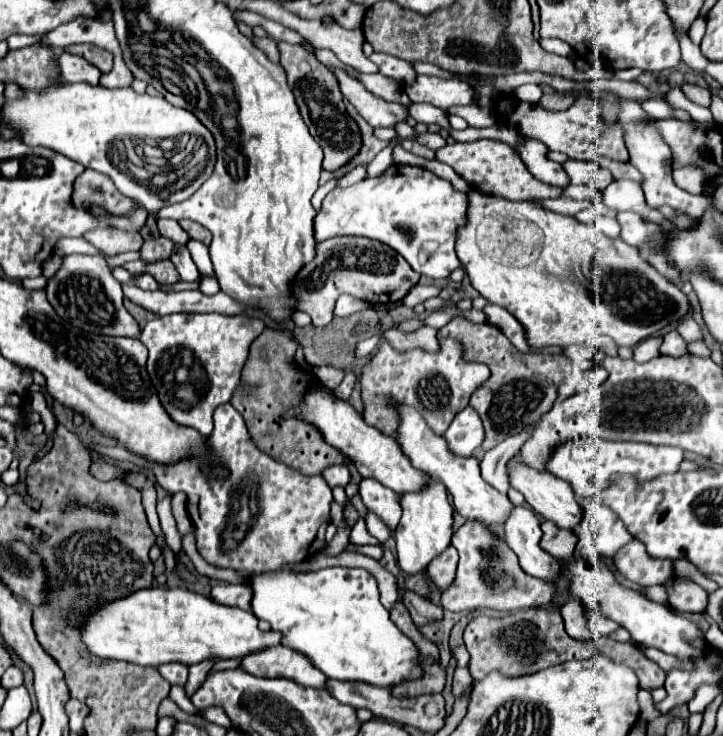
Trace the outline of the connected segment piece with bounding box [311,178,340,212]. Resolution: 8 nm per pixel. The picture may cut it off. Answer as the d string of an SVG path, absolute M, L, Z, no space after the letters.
M340 178L331 179L330 181L328 181L323 186L320 186L318 188L318 190L315 192L315 194L313 195L311 202L312 202L314 209L317 212L320 211L322 201L325 198L325 196L327 195L327 193L329 193L330 191L332 191L333 189L336 188L339 179Z

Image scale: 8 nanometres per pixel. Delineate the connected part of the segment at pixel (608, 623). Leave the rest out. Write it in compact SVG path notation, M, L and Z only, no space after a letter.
M595 609L587 613L587 621L589 621L591 631L597 633L597 635L609 635L609 633L613 633L613 631L619 629L619 623L603 617L603 615L601 615L599 611L595 611Z

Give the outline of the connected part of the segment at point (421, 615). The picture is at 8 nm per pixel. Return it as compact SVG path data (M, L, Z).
M403 589L401 601L409 609L415 625L423 625L425 621L437 621L437 619L443 617L443 609L441 607L435 607L433 603L429 603L427 599L423 599L419 593L415 593L411 589Z

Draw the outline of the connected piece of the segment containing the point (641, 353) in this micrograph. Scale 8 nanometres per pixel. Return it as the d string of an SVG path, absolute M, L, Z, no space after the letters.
M649 337L649 339L641 341L639 345L635 345L633 359L639 361L639 363L645 363L645 361L659 355L659 347L661 347L661 339L659 337Z

